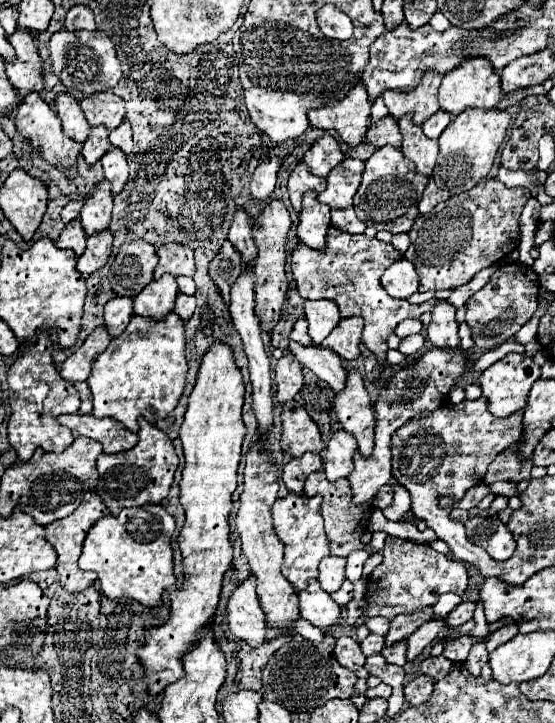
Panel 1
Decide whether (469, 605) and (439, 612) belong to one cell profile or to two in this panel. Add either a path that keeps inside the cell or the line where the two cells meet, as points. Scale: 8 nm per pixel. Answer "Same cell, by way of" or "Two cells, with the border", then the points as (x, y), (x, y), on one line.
Two cells, with the border (445, 619), (462, 602), (463, 597)

